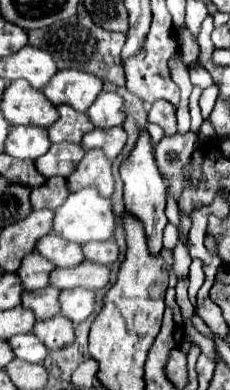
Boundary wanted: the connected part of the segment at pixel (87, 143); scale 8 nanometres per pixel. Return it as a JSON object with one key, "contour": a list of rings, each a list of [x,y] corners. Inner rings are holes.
{"contour":[[[114,126],[114,128],[94,128],[90,134],[86,134],[86,138],[82,138],[82,148],[90,150],[90,148],[102,148],[106,150],[106,156],[110,156],[112,160],[122,152],[126,144],[126,132],[122,126]]]}

